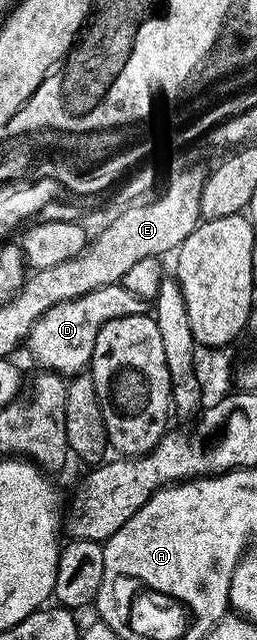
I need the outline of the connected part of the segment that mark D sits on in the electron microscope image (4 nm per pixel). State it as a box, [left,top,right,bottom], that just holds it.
[26,282,149,377]

